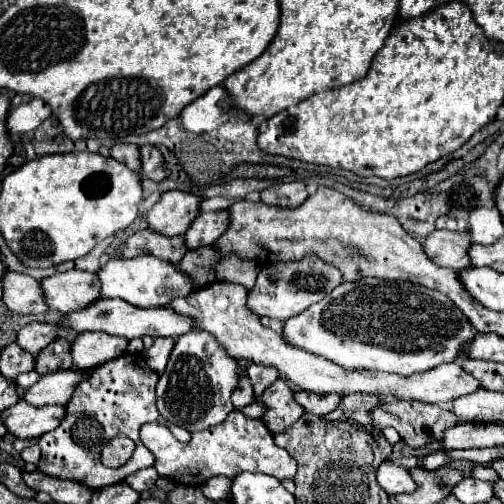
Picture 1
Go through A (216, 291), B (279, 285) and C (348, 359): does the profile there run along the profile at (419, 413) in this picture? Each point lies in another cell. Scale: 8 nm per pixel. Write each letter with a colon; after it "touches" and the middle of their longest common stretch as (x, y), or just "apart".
A: touches (415, 400)
B: apart
C: apart

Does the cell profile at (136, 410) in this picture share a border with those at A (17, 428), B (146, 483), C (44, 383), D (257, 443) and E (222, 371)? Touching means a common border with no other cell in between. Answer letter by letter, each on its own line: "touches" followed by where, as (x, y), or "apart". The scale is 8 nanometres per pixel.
A: touches (57, 426)
B: touches (137, 470)
C: touches (74, 387)
D: touches (144, 443)
E: touches (155, 402)

